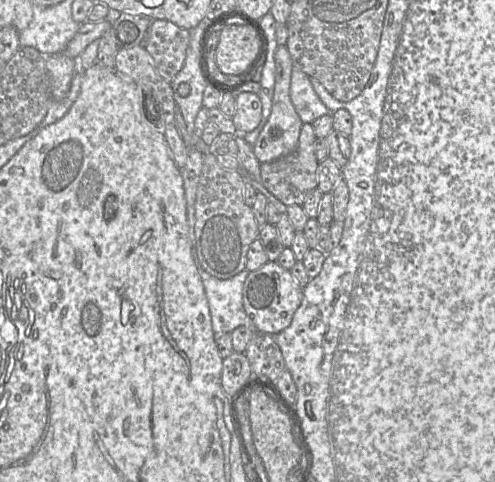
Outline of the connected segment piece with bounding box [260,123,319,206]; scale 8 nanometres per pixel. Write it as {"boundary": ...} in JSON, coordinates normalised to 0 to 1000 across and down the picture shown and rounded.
{"boundary":[[[612,257],[602,303],[588,320],[525,342],[529,382],[580,427],[610,427],[622,405],[642,388],[644,334],[636,322],[638,288],[630,257]]]}

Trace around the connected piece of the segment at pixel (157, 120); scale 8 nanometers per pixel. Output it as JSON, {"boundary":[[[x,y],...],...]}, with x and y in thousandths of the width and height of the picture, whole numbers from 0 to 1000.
{"boundary":[[[289,93],[261,102],[242,102],[234,114],[232,145],[242,156],[269,166],[289,189],[289,228],[297,247],[331,276],[343,320],[366,351],[378,334],[382,307],[364,282],[354,251],[358,216],[345,172],[333,168],[317,149],[305,114]]]}

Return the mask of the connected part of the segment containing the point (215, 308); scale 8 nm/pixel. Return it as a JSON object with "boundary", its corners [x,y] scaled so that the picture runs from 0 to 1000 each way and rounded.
{"boundary":[[[402,554],[436,693],[467,691],[483,676],[513,680],[491,633],[491,598],[503,564],[493,558],[463,579],[440,579]]]}

